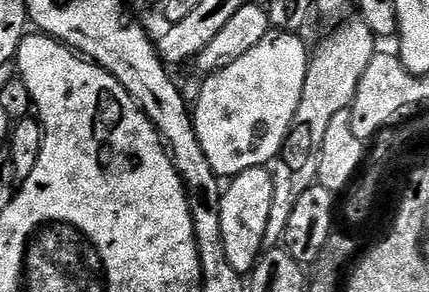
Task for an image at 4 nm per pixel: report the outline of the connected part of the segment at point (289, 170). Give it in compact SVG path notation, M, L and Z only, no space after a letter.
M360 17L346 18L334 27L337 28L317 48L312 48L307 81L303 81L303 97L299 97L299 109L295 109L295 117L291 121L291 129L281 147L280 156L271 164L273 204L271 217L267 217L266 248L278 246L284 240L287 220L295 210L295 201L299 201L299 197L303 197L303 193L307 193L307 189L317 183L323 136L327 134L335 113L348 111L352 107L359 81L379 51L378 40Z

